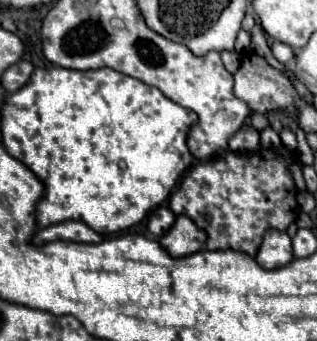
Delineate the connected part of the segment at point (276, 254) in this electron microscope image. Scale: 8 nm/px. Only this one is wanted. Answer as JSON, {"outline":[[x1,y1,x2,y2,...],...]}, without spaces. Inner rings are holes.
{"outline":[[268,230,256,254,256,262,260,262,260,266,266,270,274,270,274,268,282,268,288,262,292,262,292,258,294,254,292,254,290,236,280,230]]}

